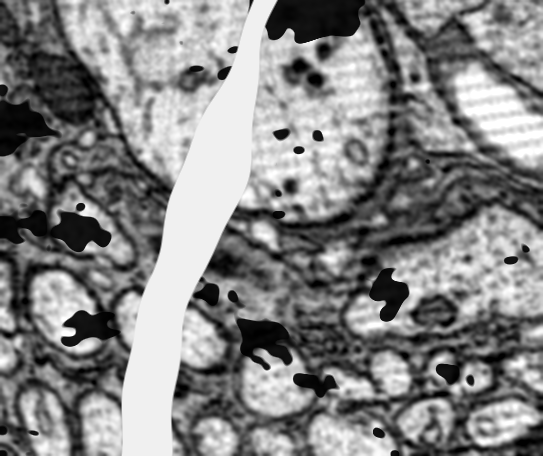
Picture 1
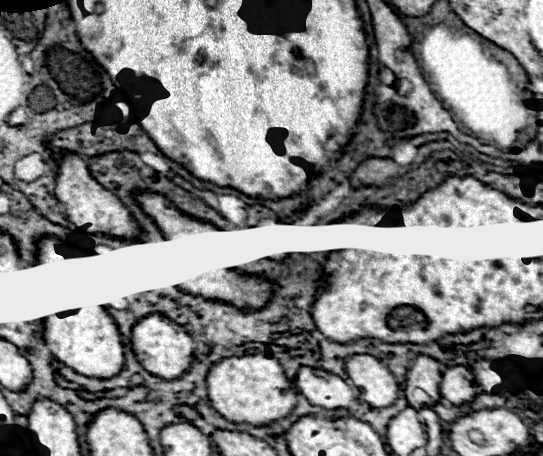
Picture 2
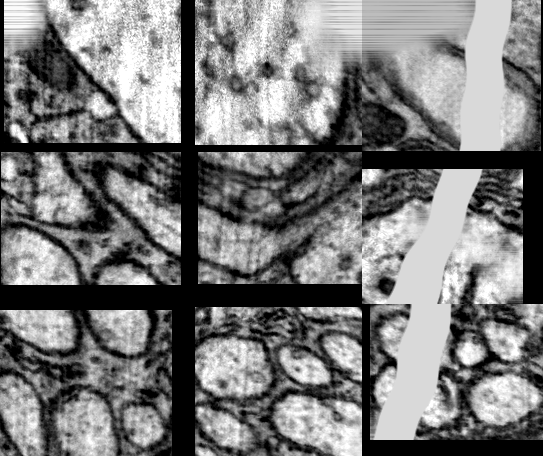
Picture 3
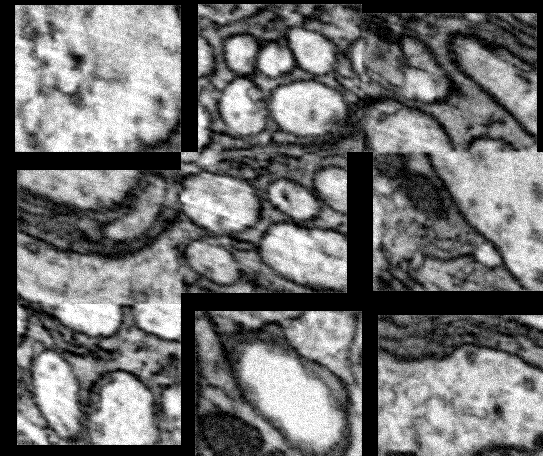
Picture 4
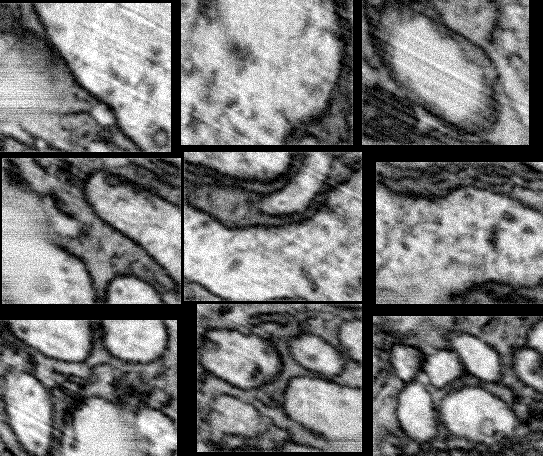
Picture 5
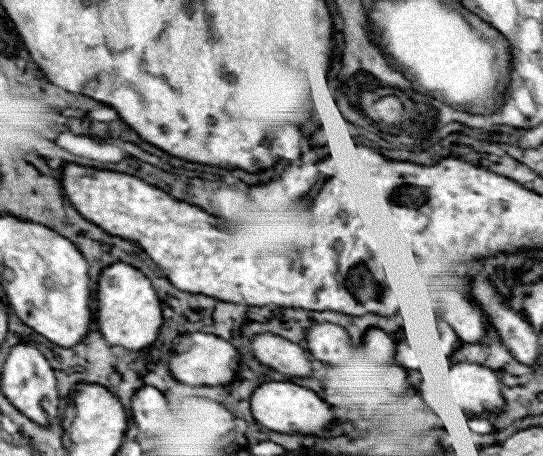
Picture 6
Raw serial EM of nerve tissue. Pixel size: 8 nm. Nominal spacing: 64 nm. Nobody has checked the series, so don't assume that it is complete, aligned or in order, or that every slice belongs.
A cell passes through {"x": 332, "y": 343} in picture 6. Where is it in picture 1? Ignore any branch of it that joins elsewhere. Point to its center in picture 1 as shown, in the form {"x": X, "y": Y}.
{"x": 394, "y": 377}

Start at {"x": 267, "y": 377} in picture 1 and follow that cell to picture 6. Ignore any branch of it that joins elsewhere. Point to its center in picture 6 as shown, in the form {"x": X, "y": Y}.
{"x": 202, "y": 360}

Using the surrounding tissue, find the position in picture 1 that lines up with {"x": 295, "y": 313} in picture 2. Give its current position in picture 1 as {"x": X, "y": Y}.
{"x": 321, "y": 305}

